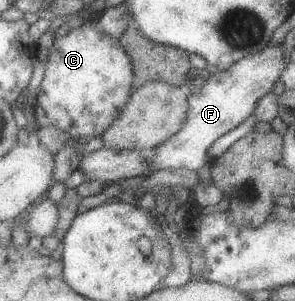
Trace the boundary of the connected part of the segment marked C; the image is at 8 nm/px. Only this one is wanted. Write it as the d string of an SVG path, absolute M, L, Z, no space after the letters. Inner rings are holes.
M85 18L82 25L55 38L50 47L43 80L36 91L36 103L42 106L52 125L67 132L72 139L84 142L94 136L101 136L121 114L134 90L132 84L133 63L129 53L118 42L115 43L94 20Z

